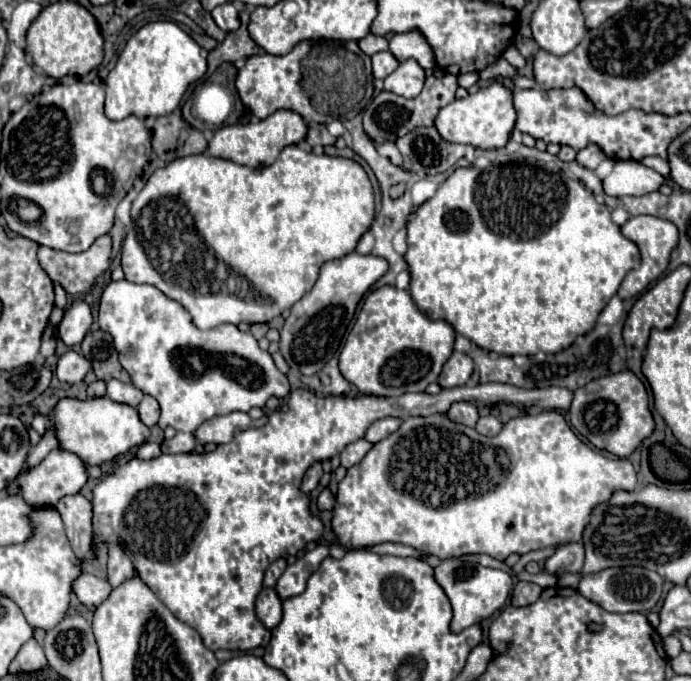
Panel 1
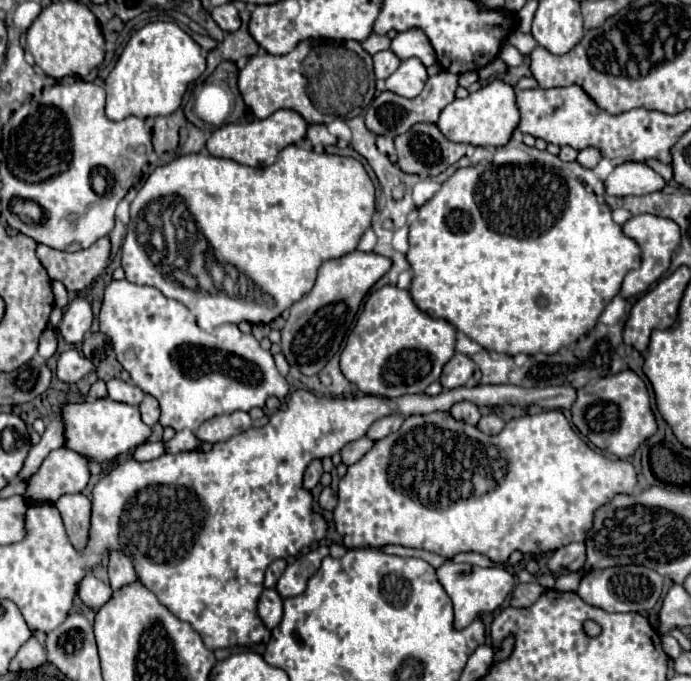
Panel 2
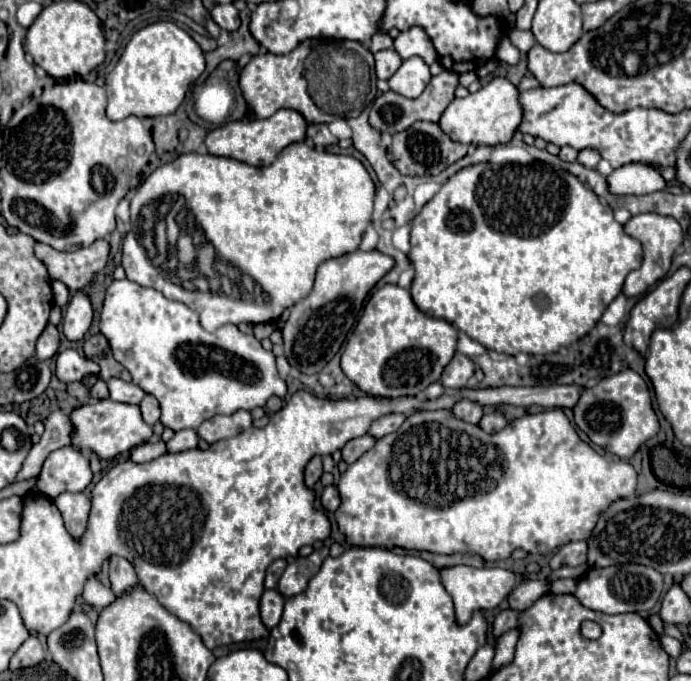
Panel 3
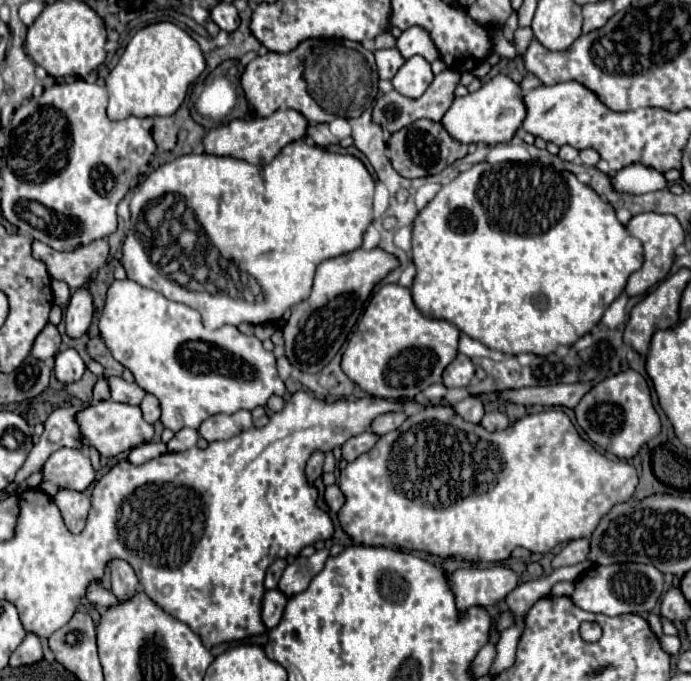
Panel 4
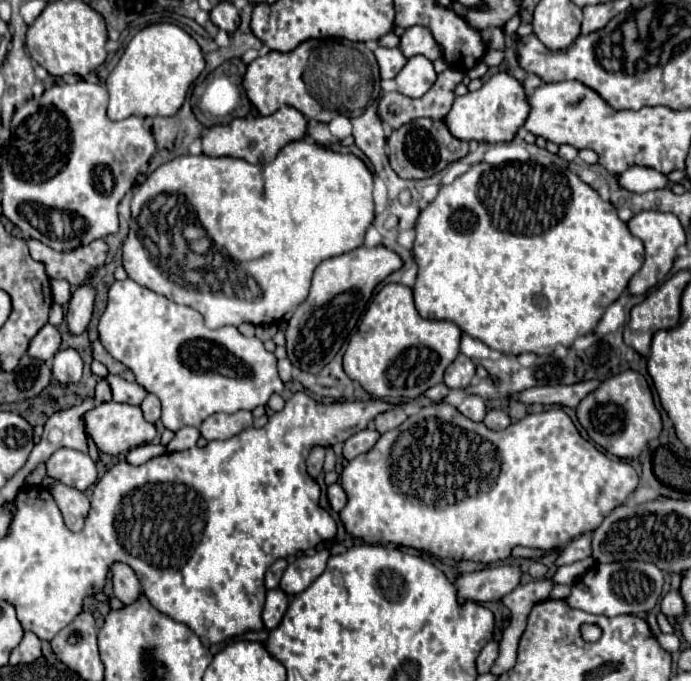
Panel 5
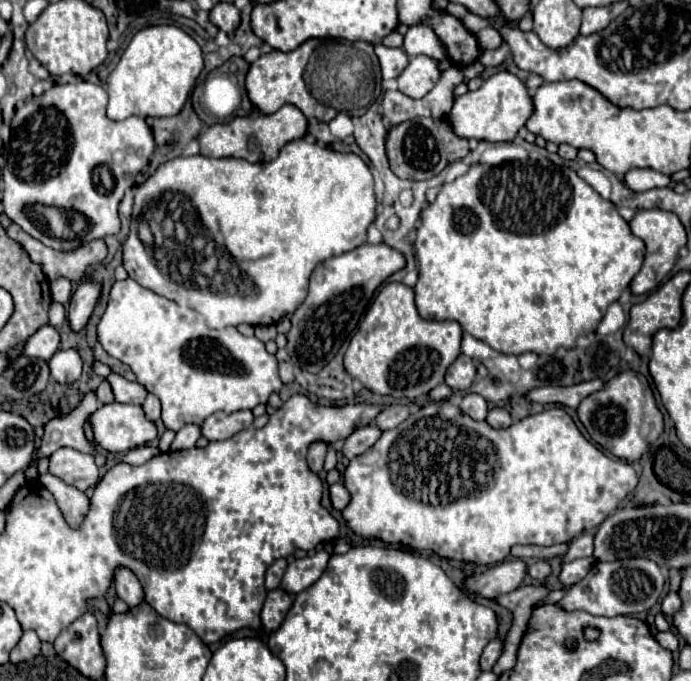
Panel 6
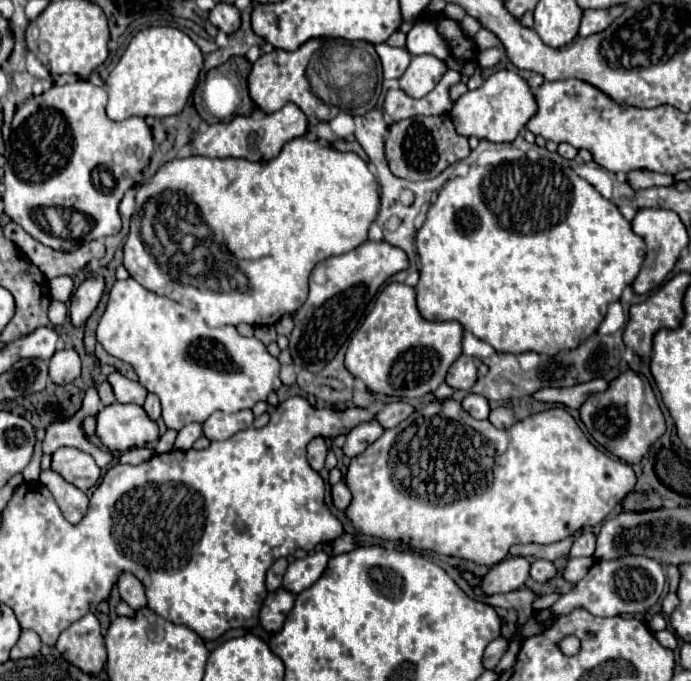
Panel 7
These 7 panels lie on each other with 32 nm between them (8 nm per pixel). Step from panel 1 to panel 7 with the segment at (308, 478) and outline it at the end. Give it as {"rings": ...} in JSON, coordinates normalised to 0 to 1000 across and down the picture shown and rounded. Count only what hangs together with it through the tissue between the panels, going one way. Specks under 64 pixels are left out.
{"rings":[[[457,640],[457,643],[449,646],[449,652],[446,652],[446,678],[449,678],[449,684],[452,684],[454,690],[463,693],[463,690],[469,687],[472,664],[475,664],[475,658],[472,658],[466,640]]]}

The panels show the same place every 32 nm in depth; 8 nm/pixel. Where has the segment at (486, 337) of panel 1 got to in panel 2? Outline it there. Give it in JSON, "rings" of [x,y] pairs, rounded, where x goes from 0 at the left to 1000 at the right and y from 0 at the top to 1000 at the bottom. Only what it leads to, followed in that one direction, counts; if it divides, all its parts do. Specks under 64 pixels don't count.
{"rings":[[[729,241],[729,244],[677,244],[677,247],[666,247],[660,250],[637,276],[637,282],[619,294],[608,308],[605,308],[605,320],[599,317],[593,326],[593,367],[588,373],[596,396],[599,396],[599,408],[593,417],[593,432],[596,441],[602,443],[602,449],[625,464],[625,467],[640,467],[645,473],[651,473],[660,485],[671,488],[677,496],[683,496],[686,502],[692,502],[700,514],[715,514],[715,517],[726,517],[735,523],[747,523],[747,520],[802,520],[816,508],[831,505],[839,493],[851,490],[871,455],[880,449],[880,443],[897,429],[900,411],[903,405],[915,396],[926,391],[929,382],[929,370],[920,352],[909,349],[900,341],[900,332],[891,329],[886,323],[886,308],[880,300],[868,300],[863,294],[863,285],[857,279],[848,276],[848,270],[842,270],[836,261],[828,261],[816,253],[802,256],[802,253],[787,253],[784,247],[773,247],[773,244],[755,244],[755,241]]]}

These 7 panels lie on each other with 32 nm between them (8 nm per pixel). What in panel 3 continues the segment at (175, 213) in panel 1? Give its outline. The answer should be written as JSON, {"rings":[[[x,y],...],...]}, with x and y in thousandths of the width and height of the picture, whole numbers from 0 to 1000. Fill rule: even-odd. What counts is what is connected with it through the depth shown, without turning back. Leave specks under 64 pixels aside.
{"rings":[[[425,209],[417,211],[391,244],[362,244],[353,241],[347,235],[339,232],[318,232],[318,229],[307,229],[307,226],[266,226],[258,229],[252,238],[234,241],[232,247],[226,247],[197,279],[191,297],[188,297],[188,311],[191,311],[191,338],[182,344],[179,349],[179,361],[177,361],[177,391],[182,396],[182,408],[203,417],[203,420],[214,420],[223,423],[229,429],[234,429],[240,438],[246,441],[258,441],[263,446],[269,446],[272,452],[284,455],[289,461],[289,476],[298,485],[313,485],[324,476],[347,476],[347,473],[359,473],[359,476],[385,476],[385,473],[397,473],[399,467],[408,464],[408,458],[420,449],[425,449],[431,441],[437,441],[440,435],[446,435],[446,429],[452,426],[454,417],[454,402],[457,394],[480,379],[480,376],[495,376],[504,370],[512,370],[521,361],[524,344],[530,338],[530,332],[538,326],[538,294],[541,294],[541,267],[535,261],[535,256],[530,253],[527,241],[521,235],[515,235],[512,229],[492,229],[492,226],[478,226],[478,223],[460,223],[454,217],[446,217],[440,209]],[[249,317],[255,320],[260,341],[281,347],[281,364],[284,364],[284,376],[281,376],[281,394],[272,396],[272,391],[266,388],[255,388],[255,382],[249,382],[249,376],[255,373],[255,347],[249,347]],[[310,367],[310,382],[307,388],[313,394],[304,394],[304,399],[289,399],[287,396],[287,379],[295,379],[295,370]]]}

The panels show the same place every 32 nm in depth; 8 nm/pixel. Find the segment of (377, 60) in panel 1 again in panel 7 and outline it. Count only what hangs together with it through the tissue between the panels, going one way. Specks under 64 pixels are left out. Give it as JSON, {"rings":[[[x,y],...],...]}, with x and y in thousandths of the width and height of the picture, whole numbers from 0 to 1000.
{"rings":[[[559,62],[544,65],[544,76],[553,88],[556,115],[579,115],[596,88],[596,79],[588,70],[570,70],[562,68]]]}

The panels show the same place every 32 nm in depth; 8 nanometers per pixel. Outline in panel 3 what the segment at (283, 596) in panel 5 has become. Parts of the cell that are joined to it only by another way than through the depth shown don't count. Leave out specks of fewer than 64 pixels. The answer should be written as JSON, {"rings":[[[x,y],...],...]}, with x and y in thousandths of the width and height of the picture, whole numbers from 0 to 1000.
{"rings":[[[385,866],[376,881],[376,902],[385,922],[397,922],[405,913],[408,896],[411,896],[411,875],[402,866]]]}

